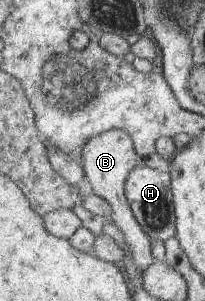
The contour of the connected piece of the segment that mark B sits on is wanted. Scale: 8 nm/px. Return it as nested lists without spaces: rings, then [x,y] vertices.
[[[109,129],[98,134],[83,147],[80,160],[86,176],[86,187],[110,202],[113,212],[111,219],[114,220],[115,231],[124,237],[123,241],[127,244],[126,246],[133,257],[132,262],[140,269],[141,276],[143,276],[146,268],[156,260],[151,252],[152,239],[137,222],[134,210],[131,208],[126,195],[126,182],[131,171],[144,164],[143,157],[134,147],[131,134],[123,129]]]

